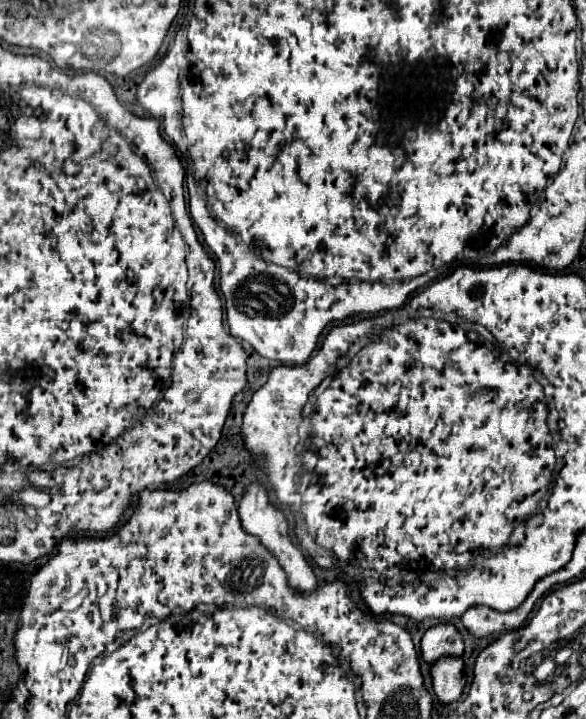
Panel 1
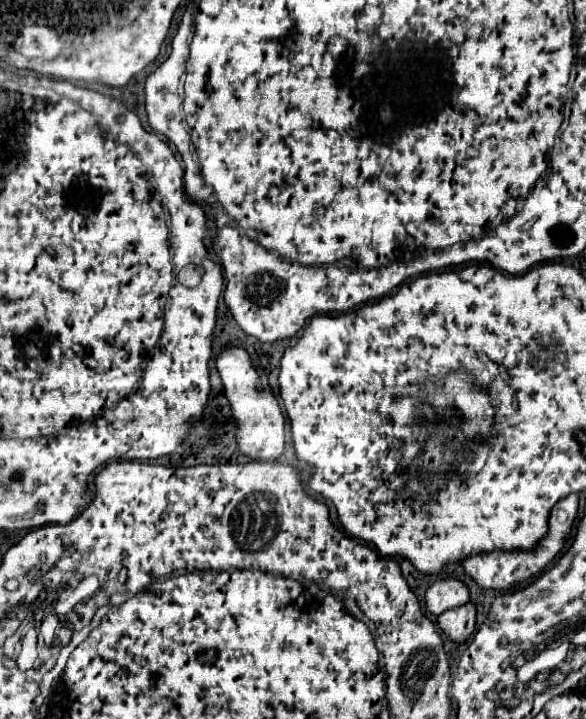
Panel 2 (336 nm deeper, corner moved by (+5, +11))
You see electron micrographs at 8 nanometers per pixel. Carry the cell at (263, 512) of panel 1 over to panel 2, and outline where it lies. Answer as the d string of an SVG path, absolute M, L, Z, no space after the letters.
M225 349L217 357L217 371L225 385L225 397L231 405L231 415L235 421L235 439L239 453L255 461L277 461L283 453L285 437L285 417L275 401L267 373L257 369L245 349Z

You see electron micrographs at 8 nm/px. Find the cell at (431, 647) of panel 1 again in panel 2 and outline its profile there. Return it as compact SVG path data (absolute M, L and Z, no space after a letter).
M441 579L435 581L425 593L425 611L431 615L441 615L447 609L461 607L469 601L469 589L457 579Z

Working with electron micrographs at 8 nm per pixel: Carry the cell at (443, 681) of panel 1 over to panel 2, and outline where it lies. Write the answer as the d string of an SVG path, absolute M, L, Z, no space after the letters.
M467 603L461 609L453 609L453 611L449 609L447 613L441 613L437 617L437 625L449 639L453 639L455 643L461 643L461 641L467 641L469 635L473 635L475 615L477 611L473 603Z

